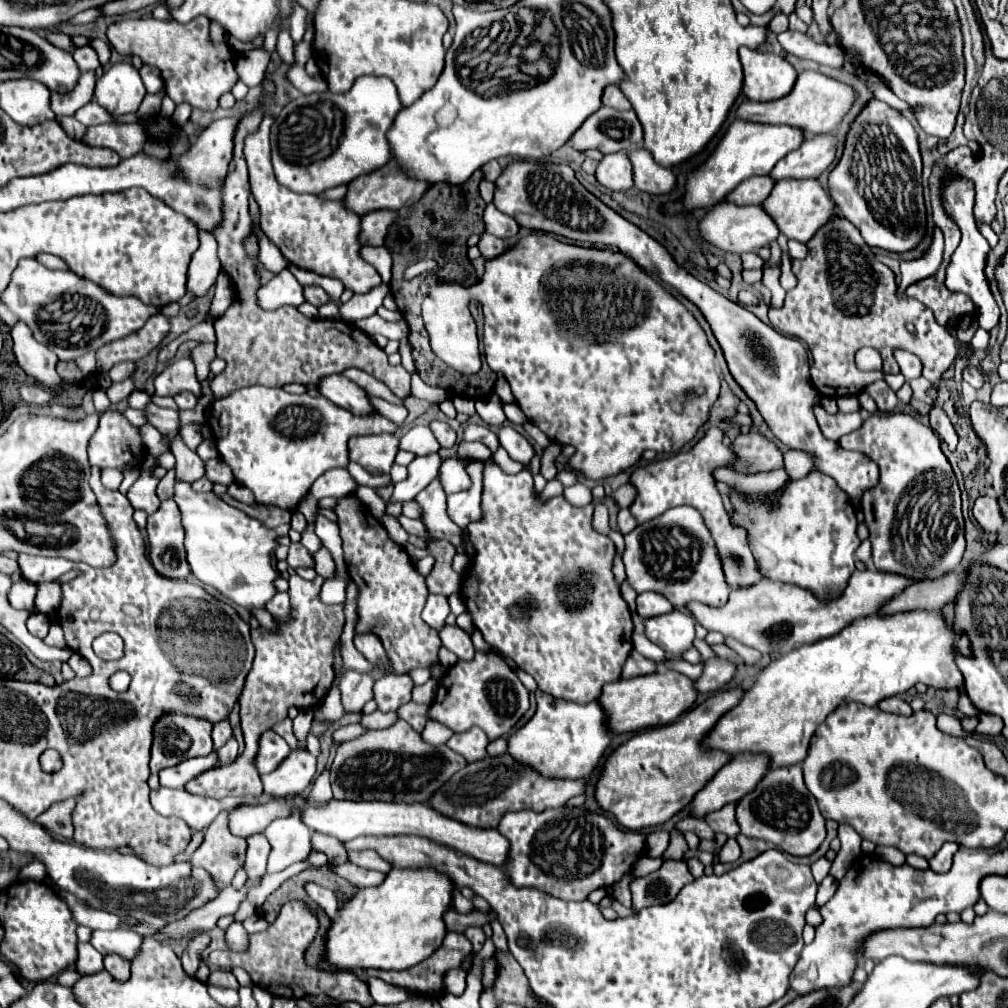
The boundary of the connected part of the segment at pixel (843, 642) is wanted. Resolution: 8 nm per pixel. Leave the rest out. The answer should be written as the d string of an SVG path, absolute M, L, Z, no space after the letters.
M908 611L888 617L872 615L856 619L830 639L820 639L818 643L802 645L766 665L752 683L752 687L744 691L742 701L728 713L724 713L718 723L704 735L702 747L720 749L732 757L740 753L764 753L770 759L770 767L796 765L804 761L810 737L814 735L820 721L826 719L826 715L842 703L856 701L874 707L878 701L904 693L916 683L924 683L936 689L958 689L962 675L954 663L954 647L958 647L960 653L970 653L968 639L962 637L960 641L954 641L954 633L946 629L944 617L930 611Z

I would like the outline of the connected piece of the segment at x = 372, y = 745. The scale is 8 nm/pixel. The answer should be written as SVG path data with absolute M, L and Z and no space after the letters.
M396 721L386 729L366 731L364 735L342 743L332 761L330 781L334 799L422 803L462 767L466 767L462 755L450 751L446 745L432 747L424 743L408 723Z

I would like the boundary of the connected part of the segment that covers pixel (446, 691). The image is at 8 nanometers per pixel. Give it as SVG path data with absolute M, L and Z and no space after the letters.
M476 651L474 659L458 661L448 671L444 681L440 679L434 703L430 705L426 717L430 721L438 721L450 727L454 733L462 733L476 725L486 731L490 741L494 741L506 735L528 711L528 707L530 707L530 693L520 683L516 673L508 667L508 663L504 663L504 659L492 651Z

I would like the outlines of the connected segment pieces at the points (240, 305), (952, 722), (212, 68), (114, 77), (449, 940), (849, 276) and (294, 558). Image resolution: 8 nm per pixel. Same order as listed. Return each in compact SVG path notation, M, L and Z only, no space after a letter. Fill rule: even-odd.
M254 111L250 115L246 115L244 119L240 119L238 123L238 131L234 135L234 163L236 163L236 171L226 175L224 181L224 195L222 195L222 221L218 223L218 227L214 229L216 241L218 241L218 257L222 261L222 265L226 267L232 283L234 283L234 291L236 291L236 299L234 303L226 309L224 315L220 315L214 321L214 329L216 329L216 355L220 359L226 361L226 369L216 375L212 379L212 391L216 397L224 397L240 387L250 387L250 385L264 385L264 387L282 387L284 383L304 383L304 385L314 385L320 377L332 375L332 373L342 373L350 367L356 367L360 371L366 371L368 375L376 377L378 381L382 381L394 395L398 395L400 399L410 397L410 373L402 367L402 365L390 365L386 353L362 331L356 329L356 325L346 323L346 321L334 321L334 319L306 319L302 313L298 313L296 307L280 307L278 311L262 311L256 305L256 291L260 287L258 283L258 275L256 275L256 261L248 259L244 249L242 249L242 239L246 235L250 235L250 215L248 215L248 201L250 201L250 181L248 181L248 167L246 167L246 159L244 159L244 139L250 133L258 131L258 125L262 121L262 111Z
M938 713L938 715L936 715L936 723L938 723L938 727L940 727L942 731L946 731L948 735L954 735L954 737L962 737L962 735L966 735L966 733L962 731L962 727L960 727L958 717L954 717L954 715Z
M122 17L108 27L108 41L120 55L138 55L144 63L160 69L164 89L174 103L190 103L192 107L214 111L218 97L232 89L238 75L234 71L234 53L226 43L212 43L208 37L210 21L206 17L192 19L182 25L178 21Z
M128 63L112 65L98 79L94 89L96 101L112 115L136 113L144 95L146 95L146 87L138 71Z
M446 933L442 947L438 947L428 959L404 971L366 971L368 975L380 977L388 983L404 985L412 991L438 995L442 991L442 973L452 967L462 967L462 963L474 955L472 943L458 933Z
M834 215L822 229L818 229L818 233L806 245L808 245L808 255L804 259L792 259L792 271L798 277L798 285L796 285L796 289L790 289L786 293L782 309L776 309L776 311L770 309L770 323L778 333L788 335L788 337L798 337L808 345L808 349L812 353L810 379L812 379L814 387L820 391L820 395L832 397L832 399L838 399L844 395L860 395L866 389L866 385L880 379L880 375L882 375L880 371L860 371L856 367L854 355L862 347L872 347L878 353L882 353L882 361L884 361L882 371L884 373L900 371L898 363L892 357L892 351L896 347L918 355L922 361L922 367L924 367L922 373L934 387L940 385L944 371L948 371L948 367L956 359L970 359L974 355L974 351L968 343L960 343L946 327L942 327L934 321L932 311L924 303L918 303L918 299L912 299L906 295L902 295L902 297L898 295L898 287L896 287L892 269L874 257L872 249L862 239L860 231L846 217ZM908 321L914 323L914 327L916 327L914 333L910 333L906 329Z
M292 543L290 553L288 553L288 565L298 569L298 567L314 567L314 557L306 551L302 543Z

